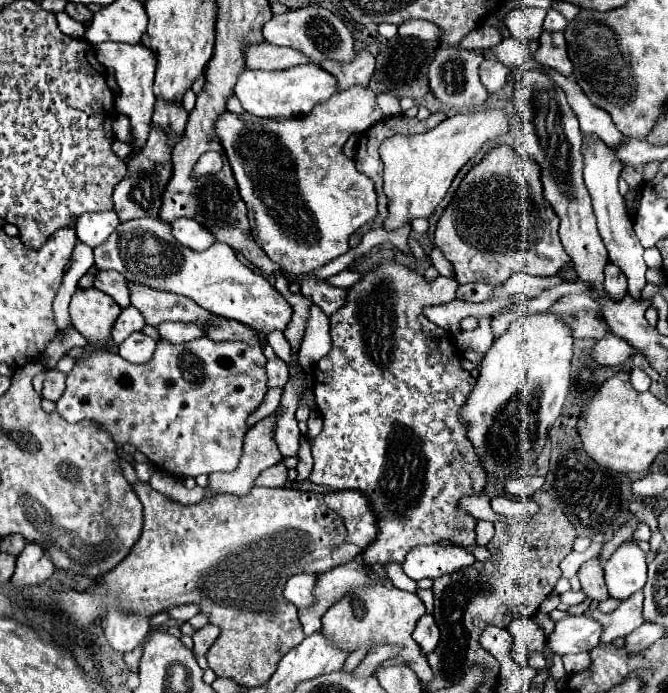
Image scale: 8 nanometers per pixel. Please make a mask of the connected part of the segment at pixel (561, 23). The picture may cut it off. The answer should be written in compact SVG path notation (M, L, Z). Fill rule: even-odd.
M549 10L547 12L547 18L545 18L545 24L543 24L543 30L547 32L563 32L563 28L567 26L567 20L557 12L557 10Z

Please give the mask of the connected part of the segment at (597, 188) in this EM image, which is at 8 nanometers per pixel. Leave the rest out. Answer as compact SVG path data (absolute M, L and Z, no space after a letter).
M599 138L583 140L583 158L585 158L583 178L585 178L587 190L593 198L593 210L595 210L595 216L597 216L601 238L603 238L605 248L609 252L609 262L613 262L615 266L621 268L623 274L627 274L627 294L635 300L641 300L641 292L647 284L645 282L647 264L643 260L643 246L639 244L639 238L633 232L633 220L627 216L623 196L617 190L617 178L619 178L619 172L623 168L623 162Z

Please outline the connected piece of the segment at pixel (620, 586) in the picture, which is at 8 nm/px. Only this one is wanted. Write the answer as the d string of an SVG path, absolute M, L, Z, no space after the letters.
M623 542L605 562L605 582L609 588L609 596L615 600L627 600L645 586L645 580L645 552L635 542Z

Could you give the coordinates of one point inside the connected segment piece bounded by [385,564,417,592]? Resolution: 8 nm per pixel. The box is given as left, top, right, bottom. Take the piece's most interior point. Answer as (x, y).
(398, 577)

